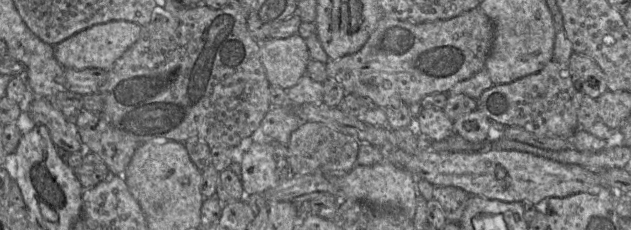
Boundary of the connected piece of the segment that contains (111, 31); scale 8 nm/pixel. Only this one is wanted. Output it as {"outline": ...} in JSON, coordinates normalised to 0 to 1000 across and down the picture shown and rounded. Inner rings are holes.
{"outline":[[[179,87],[149,109],[82,200],[84,239],[90,270],[103,300],[173,304],[182,270],[219,178],[222,157],[223,122],[217,100],[200,87]]]}

